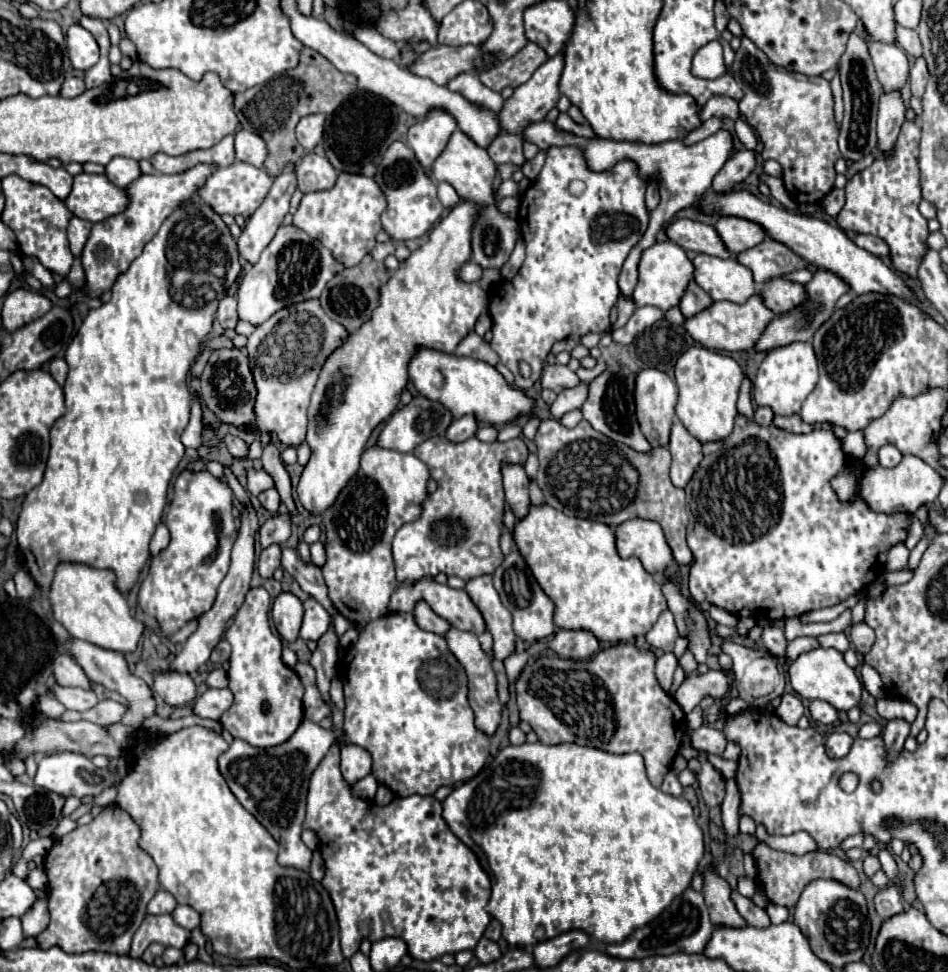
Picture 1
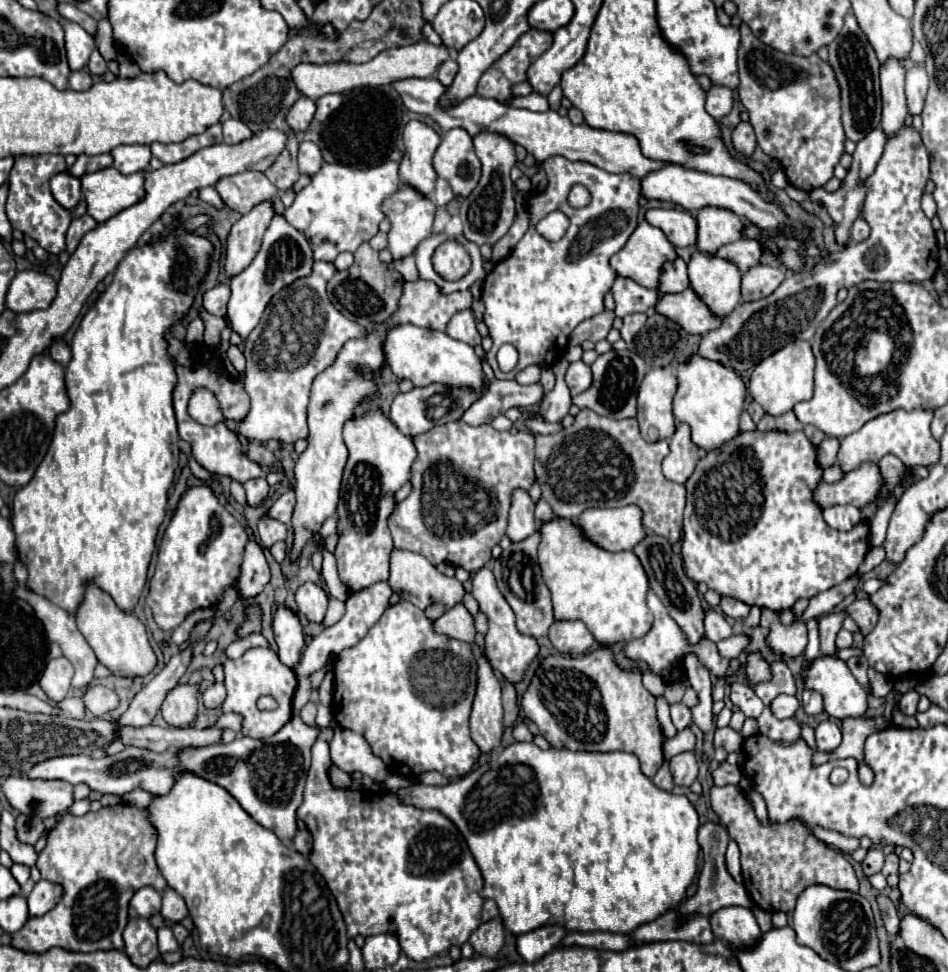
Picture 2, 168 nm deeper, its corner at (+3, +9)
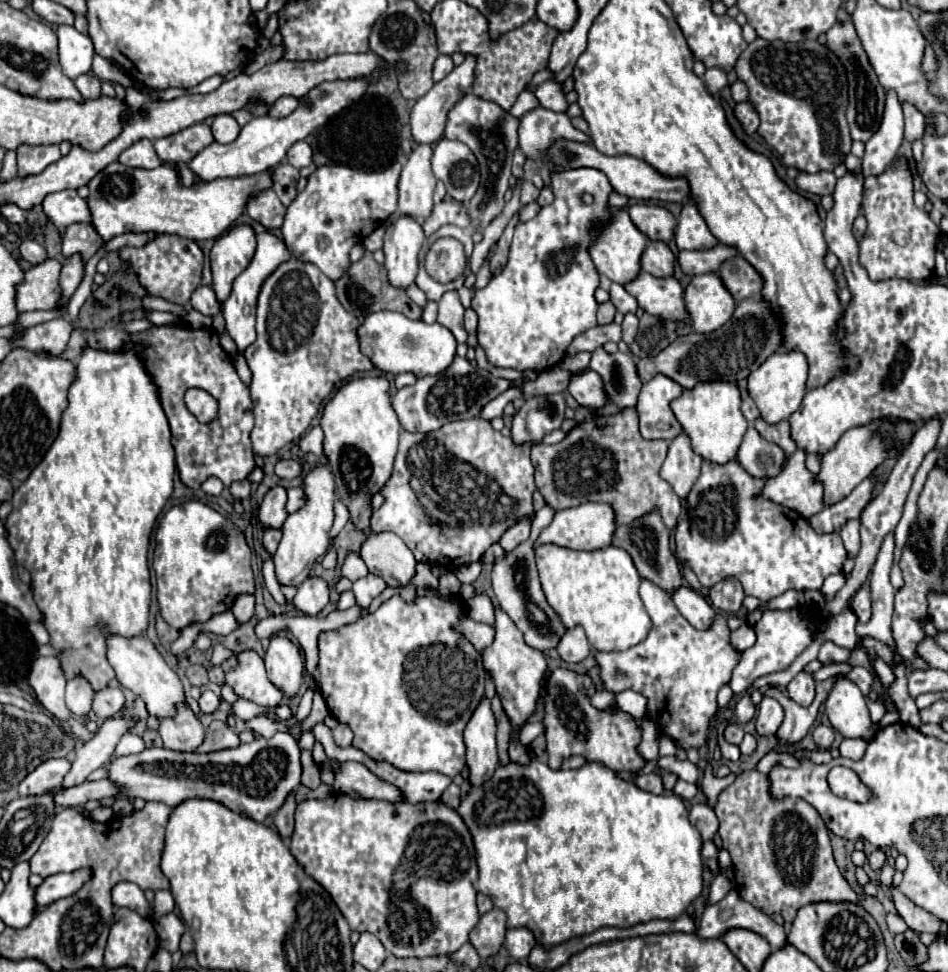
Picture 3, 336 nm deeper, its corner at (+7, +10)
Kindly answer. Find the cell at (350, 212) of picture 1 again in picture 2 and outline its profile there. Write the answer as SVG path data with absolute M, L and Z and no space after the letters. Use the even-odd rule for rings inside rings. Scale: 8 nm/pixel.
M393 160L369 170L357 170L343 164L323 164L283 216L313 244L315 260L333 262L337 254L355 252L363 242L369 242L379 232L379 222L385 218L381 204L399 188L397 170L399 164Z

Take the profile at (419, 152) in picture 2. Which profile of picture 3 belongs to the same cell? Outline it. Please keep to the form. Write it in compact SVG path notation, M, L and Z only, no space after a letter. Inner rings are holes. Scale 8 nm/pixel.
M415 145L399 177L399 211L419 221L433 209L435 175L431 171L431 145Z

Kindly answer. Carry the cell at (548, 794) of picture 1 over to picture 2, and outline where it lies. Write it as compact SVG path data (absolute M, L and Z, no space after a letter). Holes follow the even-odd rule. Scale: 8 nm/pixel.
M515 742L515 744L507 746L499 756L493 756L493 758L489 760L489 768L475 768L475 770L471 770L465 778L455 780L455 782L449 782L447 786L441 786L441 788L439 788L439 786L413 784L413 786L409 786L409 788L397 790L395 794L401 796L401 800L405 800L405 804L413 804L413 806L417 806L417 808L435 808L435 810L443 812L449 820L455 822L455 826L457 826L457 828L461 830L461 834L465 836L465 840L467 840L467 844L469 844L469 850L471 850L471 854L473 854L473 858L475 858L475 862L477 862L477 866L479 866L479 870L481 870L481 874L483 874L485 886L483 886L483 890L481 890L481 896L483 896L483 898L493 898L493 900L497 902L499 912L501 912L501 918L503 918L503 924L505 924L505 928L507 928L509 932L513 932L513 934L525 934L525 932L531 932L531 930L535 930L535 928L539 928L539 926L545 926L545 924L559 924L559 926L563 926L567 932L595 932L595 930L603 930L603 932L623 932L623 934L627 934L627 932L637 930L641 924L653 922L657 916L661 916L661 914L665 914L667 910L675 908L675 906L685 898L687 888L691 886L691 882L693 882L695 876L697 876L697 858L699 858L697 828L699 828L699 816L697 816L695 808L691 806L691 802L689 802L685 796L677 796L677 794L671 794L671 792L665 792L665 790L657 788L657 786L641 772L639 760L637 760L633 754L627 754L627 752L605 752L605 754L601 754L601 752L571 752L571 750L567 750L567 748L541 750L541 748L537 748L533 742L529 742L529 744L527 744L527 742Z

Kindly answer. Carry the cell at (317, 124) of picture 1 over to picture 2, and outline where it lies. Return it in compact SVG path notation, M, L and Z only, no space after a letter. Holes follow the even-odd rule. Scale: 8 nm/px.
M301 98L297 100L297 104L293 104L293 108L289 110L287 116L287 124L295 130L295 132L305 132L309 130L309 122L315 114L315 102L309 98Z

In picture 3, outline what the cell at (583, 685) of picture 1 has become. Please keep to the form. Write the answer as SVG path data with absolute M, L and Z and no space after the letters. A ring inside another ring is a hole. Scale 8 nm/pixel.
M557 667L555 671L549 673L549 677L545 679L545 699L543 699L543 725L545 725L545 739L547 739L547 757L549 757L549 765L553 769L559 769L561 761L565 757L571 755L583 755L587 761L597 761L597 763L605 763L607 767L613 767L615 771L629 771L629 773L637 773L641 771L647 761L643 759L643 755L639 753L639 743L641 743L641 727L637 725L637 721L621 711L619 707L615 707L615 711L607 709L597 709L591 705L591 697L595 695L595 683L587 673L575 673L563 667Z

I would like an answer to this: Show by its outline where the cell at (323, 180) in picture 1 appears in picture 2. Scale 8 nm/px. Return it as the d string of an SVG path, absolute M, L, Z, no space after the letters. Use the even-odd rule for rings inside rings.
M301 142L299 144L299 170L301 170L301 174L313 176L319 172L321 166L323 166L323 158L321 158L317 144Z

